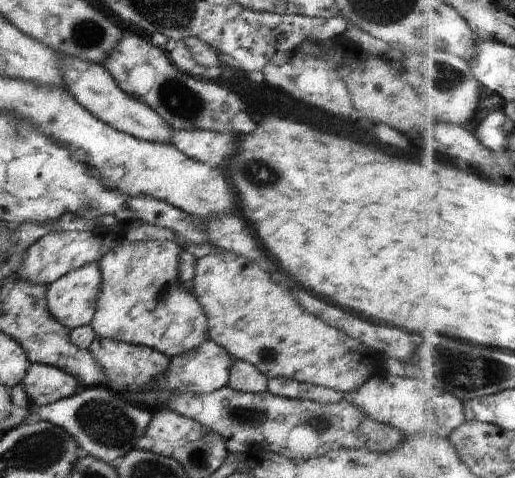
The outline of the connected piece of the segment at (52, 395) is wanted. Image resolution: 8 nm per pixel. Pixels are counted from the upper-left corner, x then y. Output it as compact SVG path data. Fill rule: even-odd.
M31 363L21 386L30 403L49 405L74 395L80 384L74 376L55 366Z

